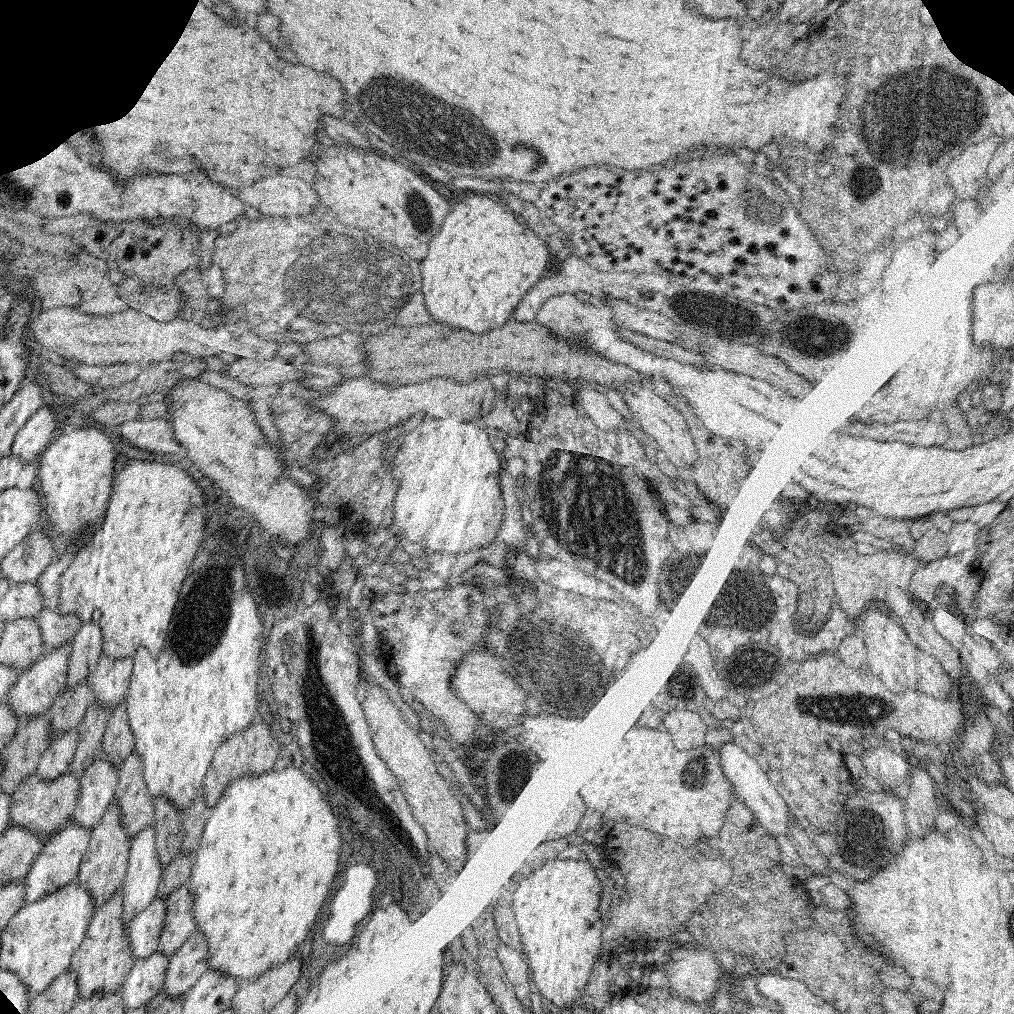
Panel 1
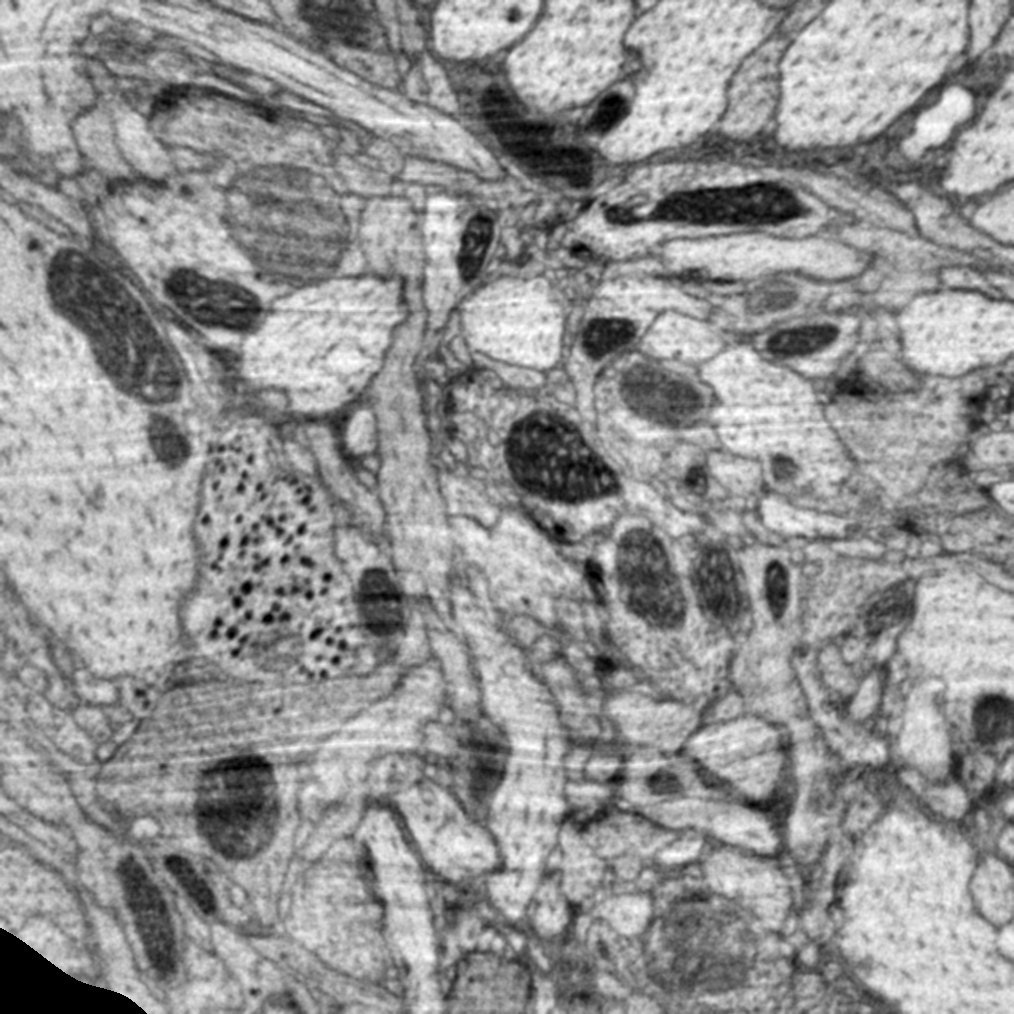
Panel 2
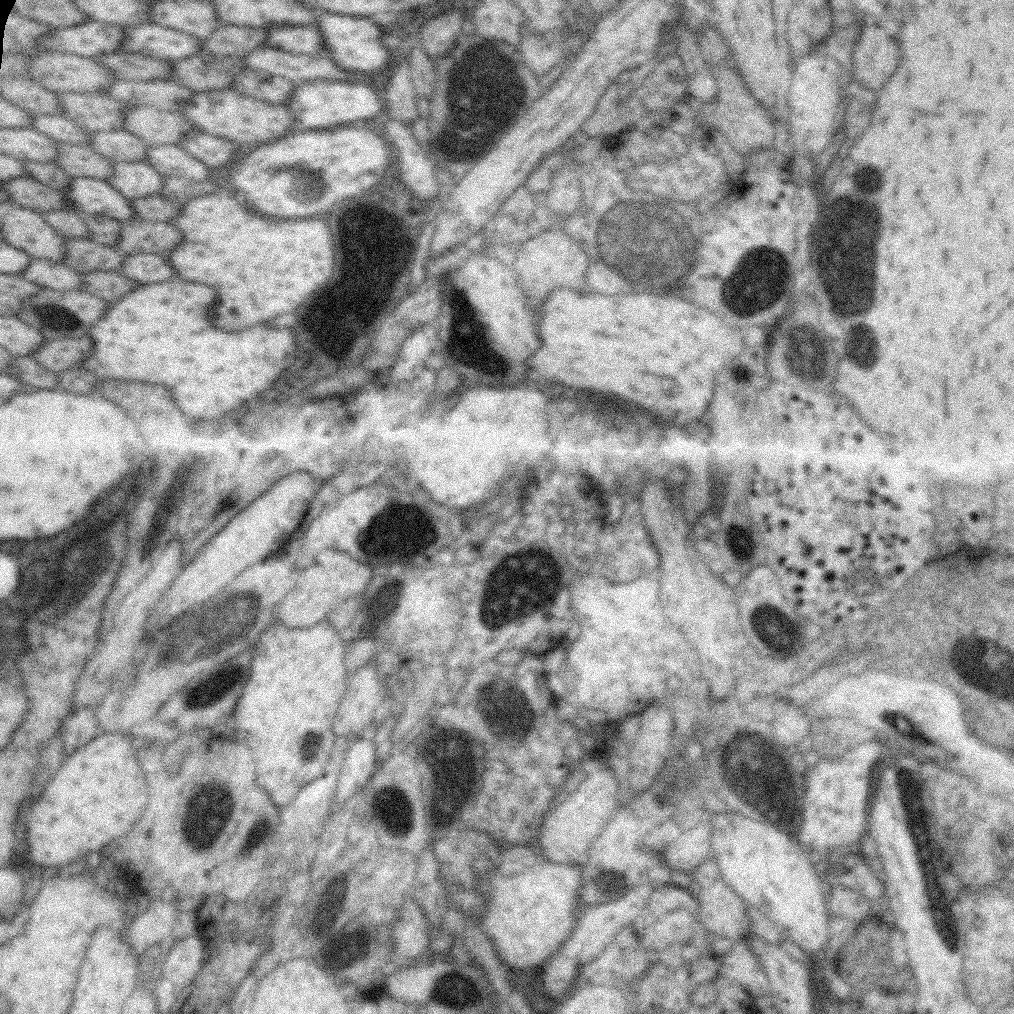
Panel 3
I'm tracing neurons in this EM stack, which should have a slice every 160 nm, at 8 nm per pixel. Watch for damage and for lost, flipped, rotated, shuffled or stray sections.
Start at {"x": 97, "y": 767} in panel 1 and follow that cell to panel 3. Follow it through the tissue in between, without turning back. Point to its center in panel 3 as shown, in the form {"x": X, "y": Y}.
{"x": 43, "y": 272}

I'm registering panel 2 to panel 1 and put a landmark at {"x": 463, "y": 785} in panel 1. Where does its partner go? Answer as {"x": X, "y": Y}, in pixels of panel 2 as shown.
{"x": 798, "y": 302}

